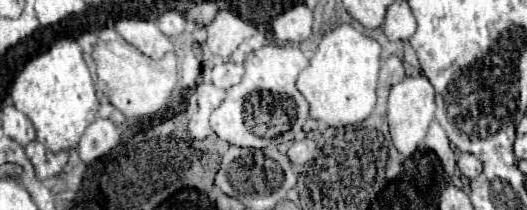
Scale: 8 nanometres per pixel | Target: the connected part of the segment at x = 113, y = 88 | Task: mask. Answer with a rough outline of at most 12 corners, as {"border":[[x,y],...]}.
{"border":[[107,20],[96,85],[126,117],[152,115],[176,87],[176,57],[150,59]]}

